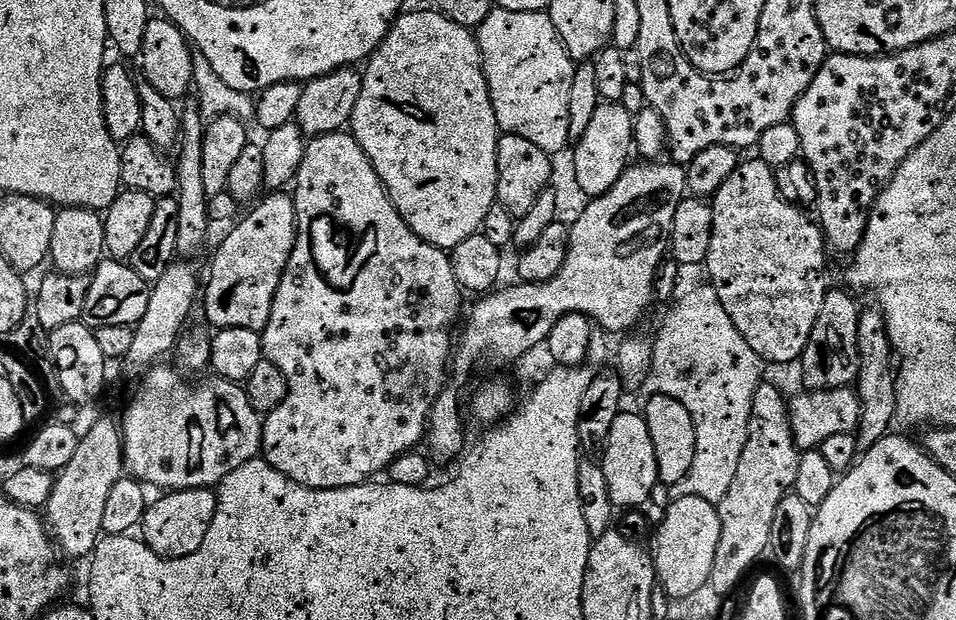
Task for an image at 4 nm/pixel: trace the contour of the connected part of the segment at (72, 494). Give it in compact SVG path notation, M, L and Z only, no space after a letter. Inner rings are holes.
M96 420L92 429L81 435L74 458L55 477L52 493L46 505L46 524L59 551L68 556L91 557L102 539L102 518L106 515L106 501L110 490L125 475L124 438L119 423Z

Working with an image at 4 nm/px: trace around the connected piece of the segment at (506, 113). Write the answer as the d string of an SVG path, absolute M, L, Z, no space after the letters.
M493 7L486 22L475 29L475 34L490 90L490 102L494 102L494 114L501 133L526 138L526 142L534 142L538 150L549 154L569 147L570 89L574 87L578 64L570 58L566 46L558 38L558 30L554 30L554 22L547 11L519 12Z

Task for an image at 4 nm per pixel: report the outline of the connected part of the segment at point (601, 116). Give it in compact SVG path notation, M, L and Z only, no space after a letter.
M601 102L598 110L594 110L594 118L590 118L590 126L586 134L575 141L574 159L578 172L578 183L590 198L606 194L622 178L622 174L630 167L634 156L635 126L633 113L620 102Z

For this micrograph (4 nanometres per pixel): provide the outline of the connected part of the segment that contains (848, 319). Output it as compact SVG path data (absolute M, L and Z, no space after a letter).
M829 291L826 302L822 302L822 314L818 314L818 322L814 322L814 334L810 334L810 342L806 346L802 357L804 364L804 385L808 390L821 392L855 385L860 379L860 351L858 350L858 322L862 311L861 305L856 305L856 300L851 291Z

